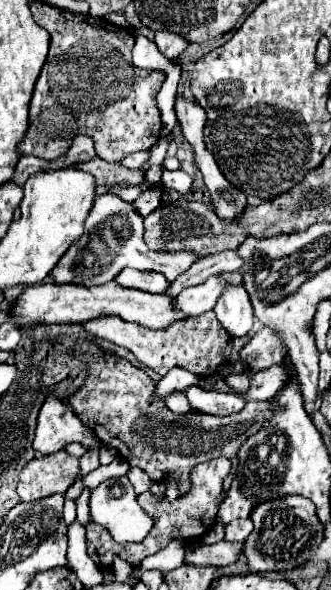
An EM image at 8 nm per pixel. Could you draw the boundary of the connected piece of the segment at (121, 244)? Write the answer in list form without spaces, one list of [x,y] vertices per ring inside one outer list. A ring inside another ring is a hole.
[[[100,195],[92,211],[86,219],[86,229],[76,243],[64,253],[60,263],[54,267],[52,275],[56,283],[76,283],[76,285],[104,285],[108,281],[114,281],[116,275],[126,269],[138,269],[138,271],[158,271],[164,273],[168,281],[174,281],[180,273],[184,273],[194,261],[200,257],[196,253],[178,251],[178,253],[160,253],[148,249],[148,245],[142,239],[142,217],[132,209],[132,203],[124,203],[116,195]]]

